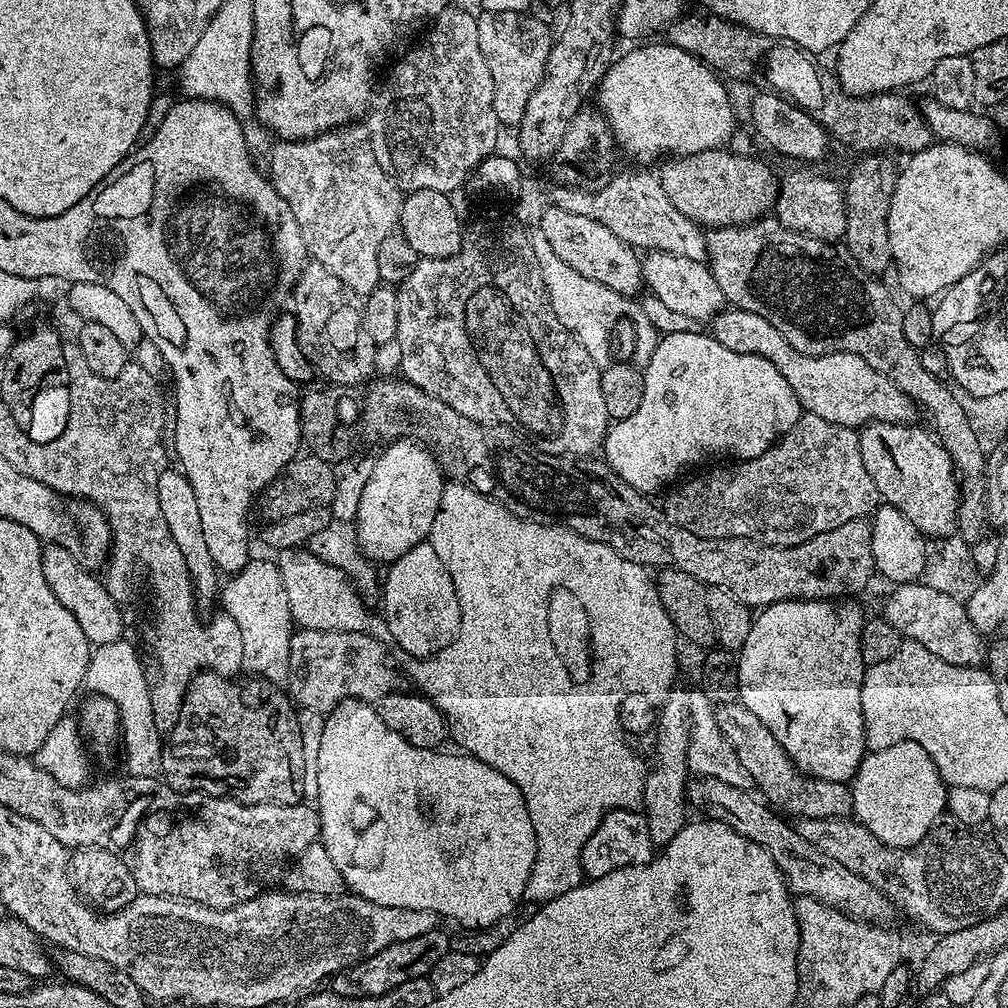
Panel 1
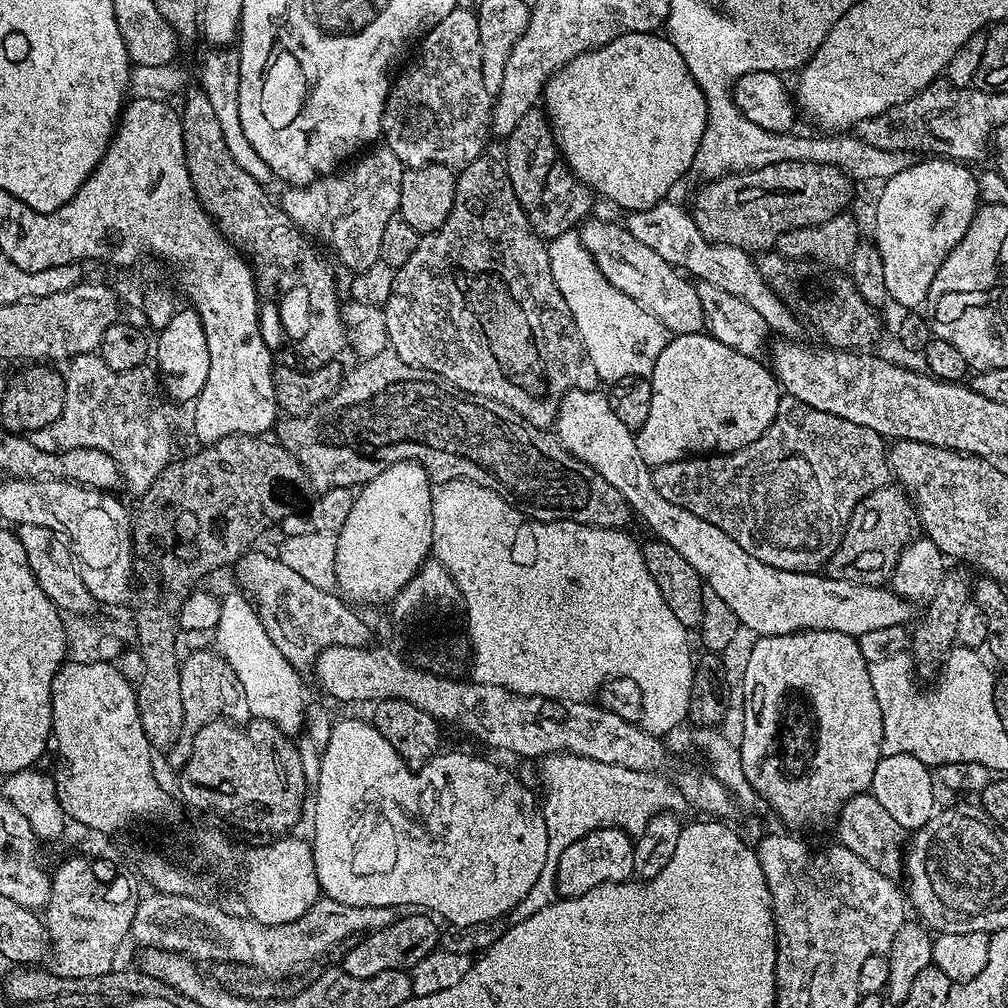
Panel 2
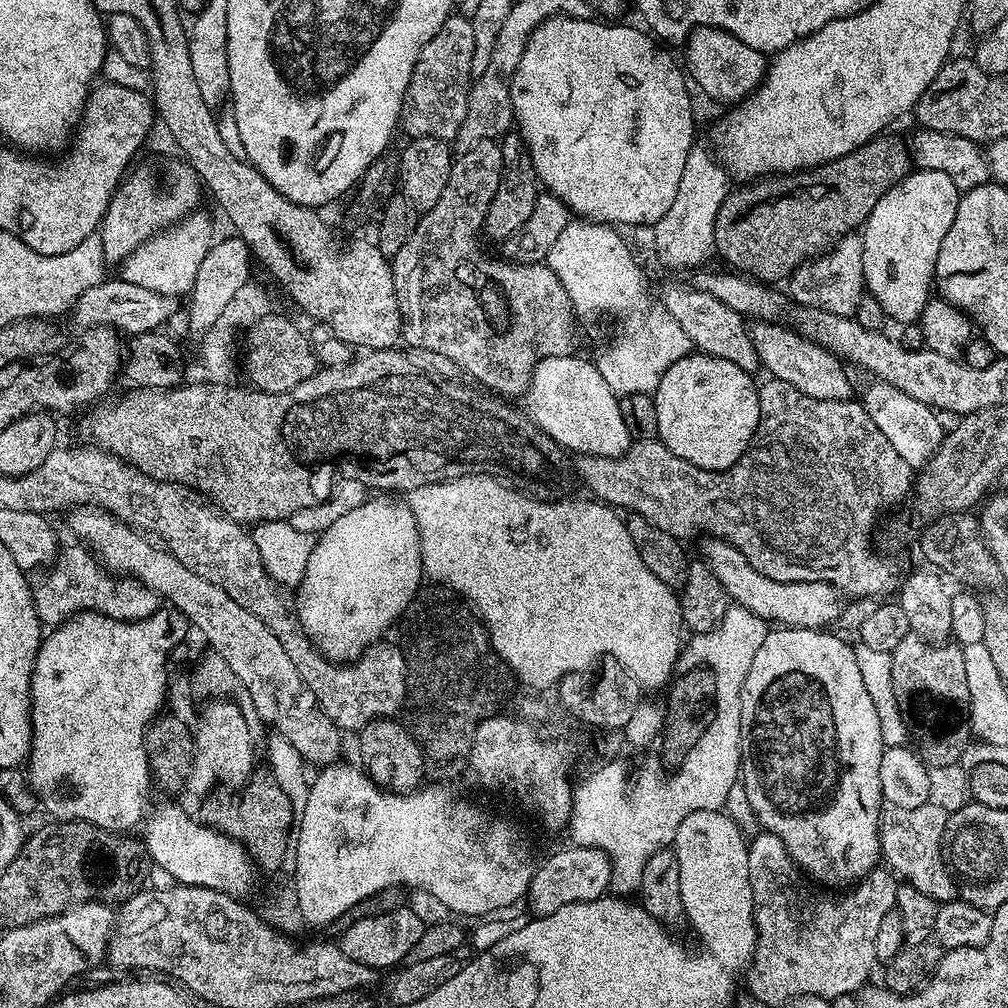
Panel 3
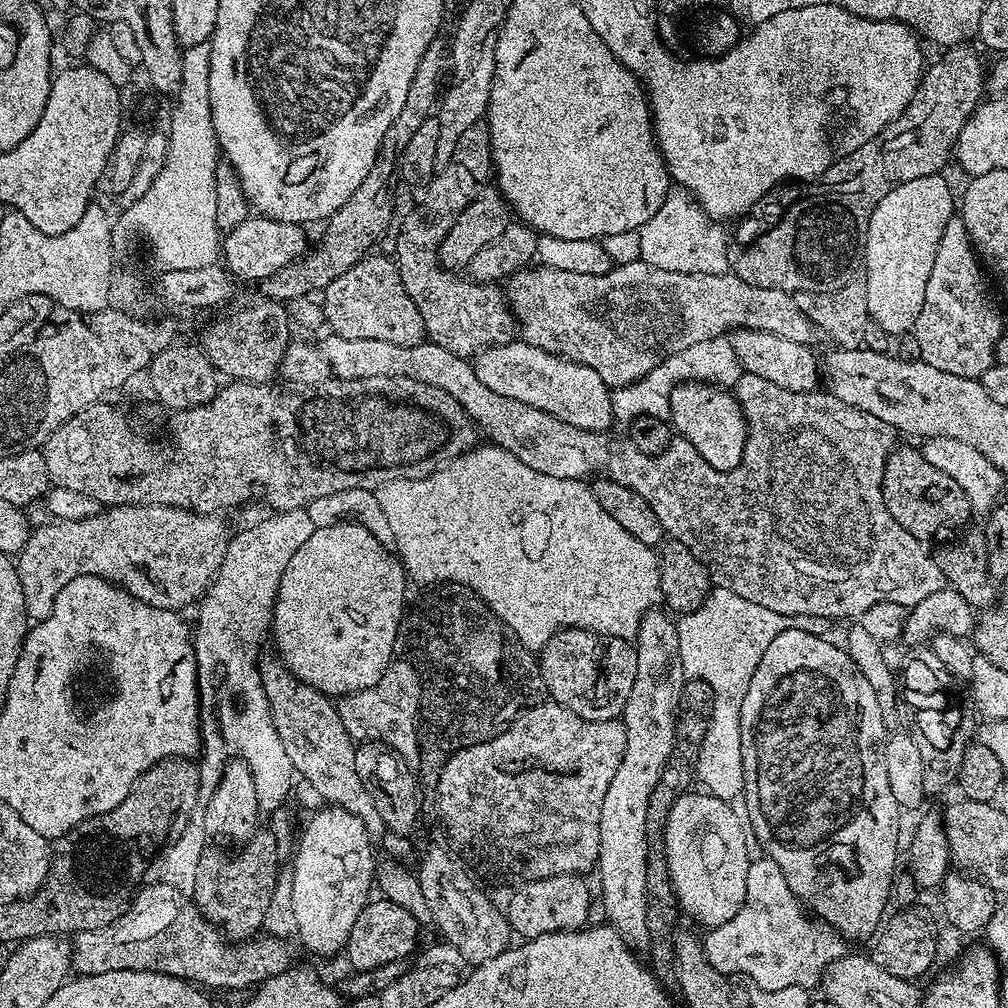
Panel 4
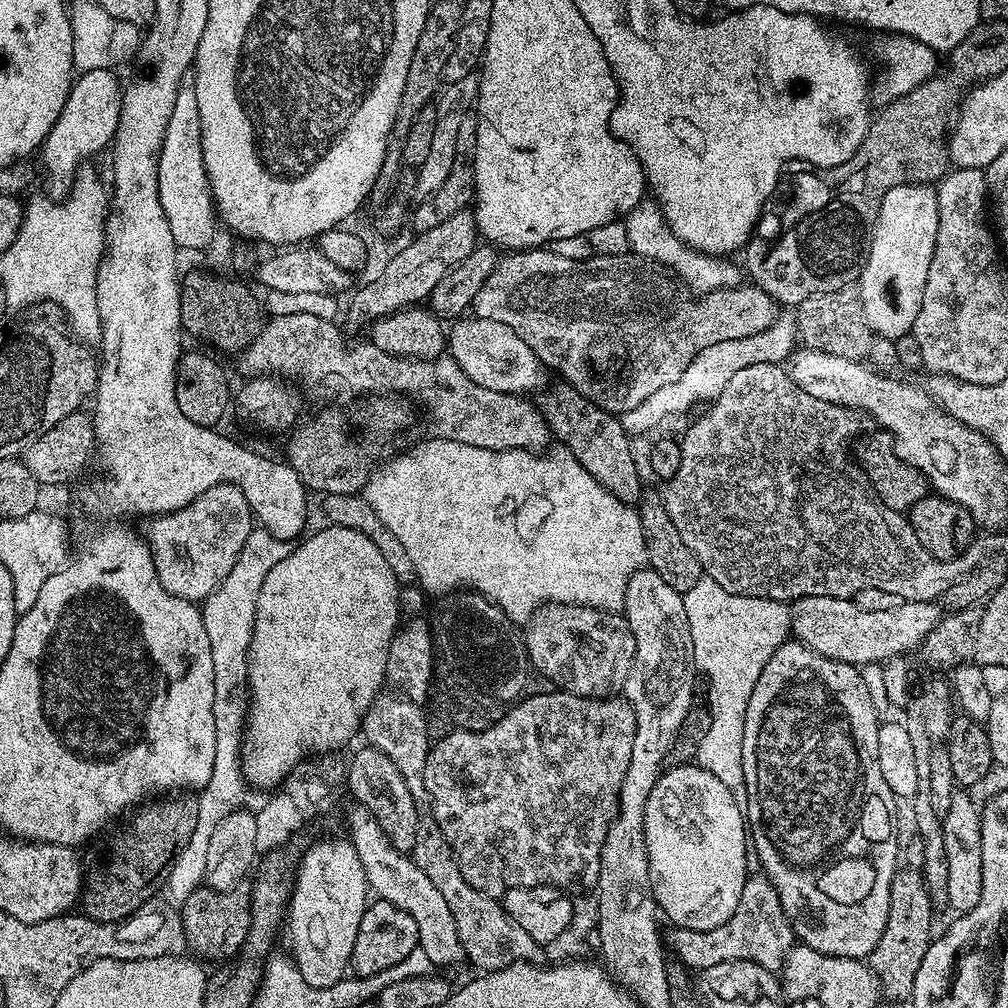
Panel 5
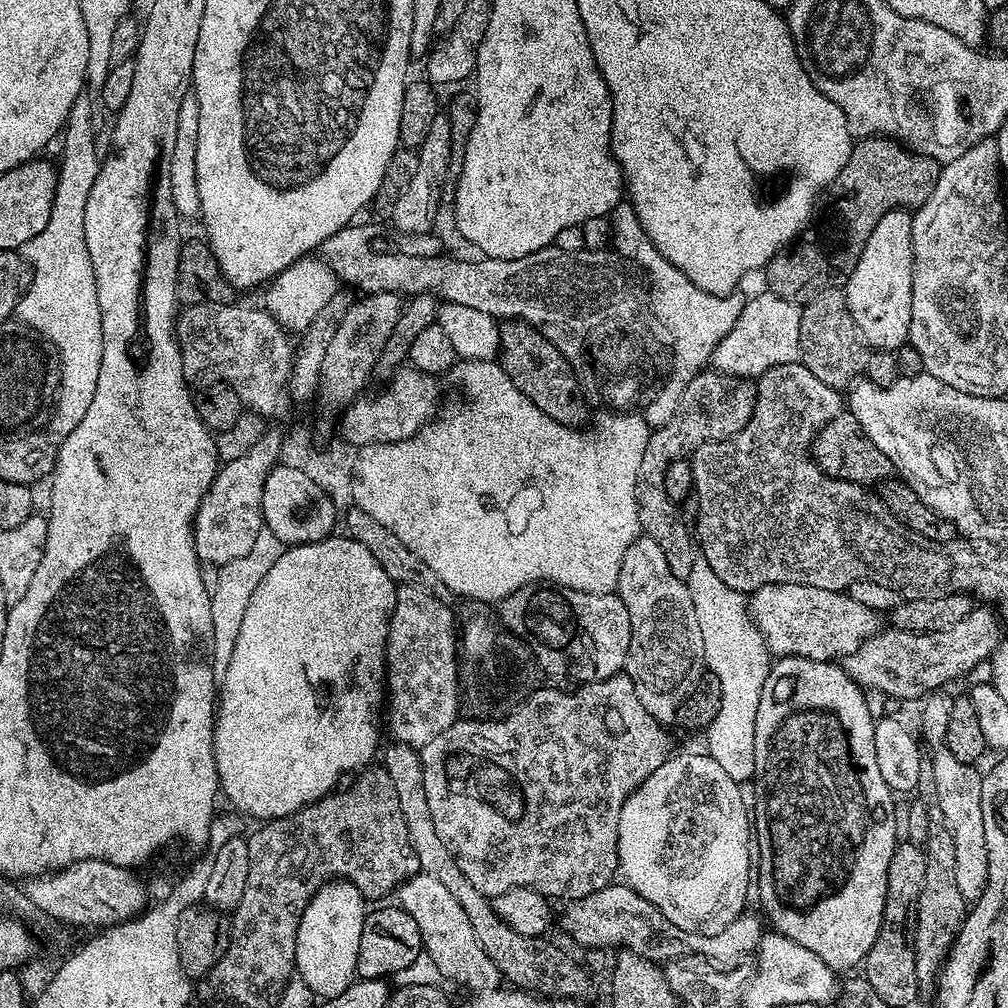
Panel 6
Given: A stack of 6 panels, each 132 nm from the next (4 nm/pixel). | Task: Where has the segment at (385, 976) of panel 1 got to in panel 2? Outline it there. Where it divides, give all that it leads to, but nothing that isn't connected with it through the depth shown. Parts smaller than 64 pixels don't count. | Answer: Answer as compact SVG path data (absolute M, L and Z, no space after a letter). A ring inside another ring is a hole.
M428 914L408 915L412 916L401 915L390 926L359 937L351 945L353 948L345 954L342 971L354 978L374 978L376 974L382 974L386 970L408 972L418 962L422 962L426 954L437 951L439 944L436 943L440 940L441 925Z

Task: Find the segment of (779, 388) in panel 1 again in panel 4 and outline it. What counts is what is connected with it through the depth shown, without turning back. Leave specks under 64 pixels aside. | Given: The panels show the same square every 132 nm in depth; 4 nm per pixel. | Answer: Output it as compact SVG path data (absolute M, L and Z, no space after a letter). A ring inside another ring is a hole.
M685 382L680 384L672 391L672 398L670 400L670 423L679 435L680 432L684 435L683 439L687 441L687 443L694 446L694 450L702 459L704 459L704 463L711 466L714 470L718 470L719 472L729 472L730 470L734 470L738 467L742 462L742 454L744 453L746 438L748 437L748 424L744 420L744 412L740 408L740 403L737 402L735 395L733 395L731 391L725 390L723 387L714 384L706 384L703 382Z

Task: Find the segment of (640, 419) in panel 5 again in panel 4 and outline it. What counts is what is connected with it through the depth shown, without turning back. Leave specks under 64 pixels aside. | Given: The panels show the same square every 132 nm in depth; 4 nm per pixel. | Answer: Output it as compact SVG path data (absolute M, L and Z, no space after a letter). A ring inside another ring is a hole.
M717 338L698 342L694 346L689 346L687 350L666 358L666 362L650 370L650 374L646 374L638 382L615 389L612 392L612 419L616 422L631 422L635 416L653 416L659 420L668 420L672 391L680 384L703 382L717 386L732 386L740 377L741 371L732 349L731 339Z

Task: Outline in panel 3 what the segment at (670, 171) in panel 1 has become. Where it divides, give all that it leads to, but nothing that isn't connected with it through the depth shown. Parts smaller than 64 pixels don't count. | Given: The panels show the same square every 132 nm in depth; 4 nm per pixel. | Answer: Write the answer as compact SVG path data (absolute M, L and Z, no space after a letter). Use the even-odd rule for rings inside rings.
M881 134L869 144L863 144L858 150L829 164L791 174L773 174L757 179L751 186L737 187L740 188L737 192L736 189L729 191L714 222L715 255L721 256L729 264L725 264L729 269L756 282L787 281L803 260L827 252L843 236L853 235L867 222L874 206L878 206L878 198L913 171L909 145L888 135L892 134Z

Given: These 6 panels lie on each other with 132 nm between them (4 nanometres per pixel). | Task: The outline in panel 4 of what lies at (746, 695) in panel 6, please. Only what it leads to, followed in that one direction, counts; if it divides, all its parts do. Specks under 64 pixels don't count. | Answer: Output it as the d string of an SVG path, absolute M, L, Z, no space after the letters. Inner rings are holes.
M715 587L703 603L678 621L679 658L687 679L707 684L712 693L711 716L706 738L696 763L697 779L720 800L731 801L744 790L742 770L741 712L742 701L750 686L758 662L771 642L787 629L827 637L831 619L822 615L782 615L756 602L749 602L733 591Z

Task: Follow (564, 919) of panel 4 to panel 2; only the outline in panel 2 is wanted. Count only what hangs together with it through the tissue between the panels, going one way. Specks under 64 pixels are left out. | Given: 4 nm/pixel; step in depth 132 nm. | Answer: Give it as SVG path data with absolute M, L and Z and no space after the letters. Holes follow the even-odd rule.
M599 828L586 834L574 846L566 846L558 858L556 895L560 898L581 896L586 890L603 884L623 884L634 876L634 840L621 828Z

